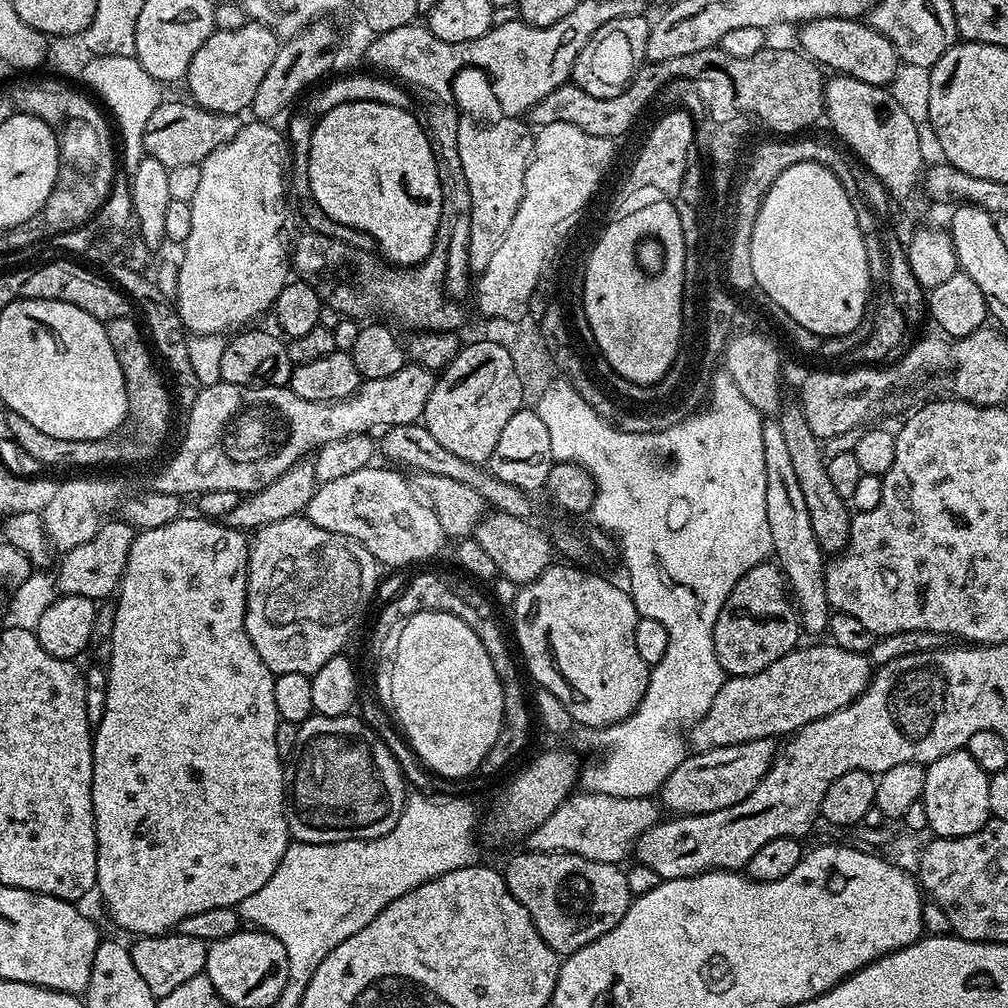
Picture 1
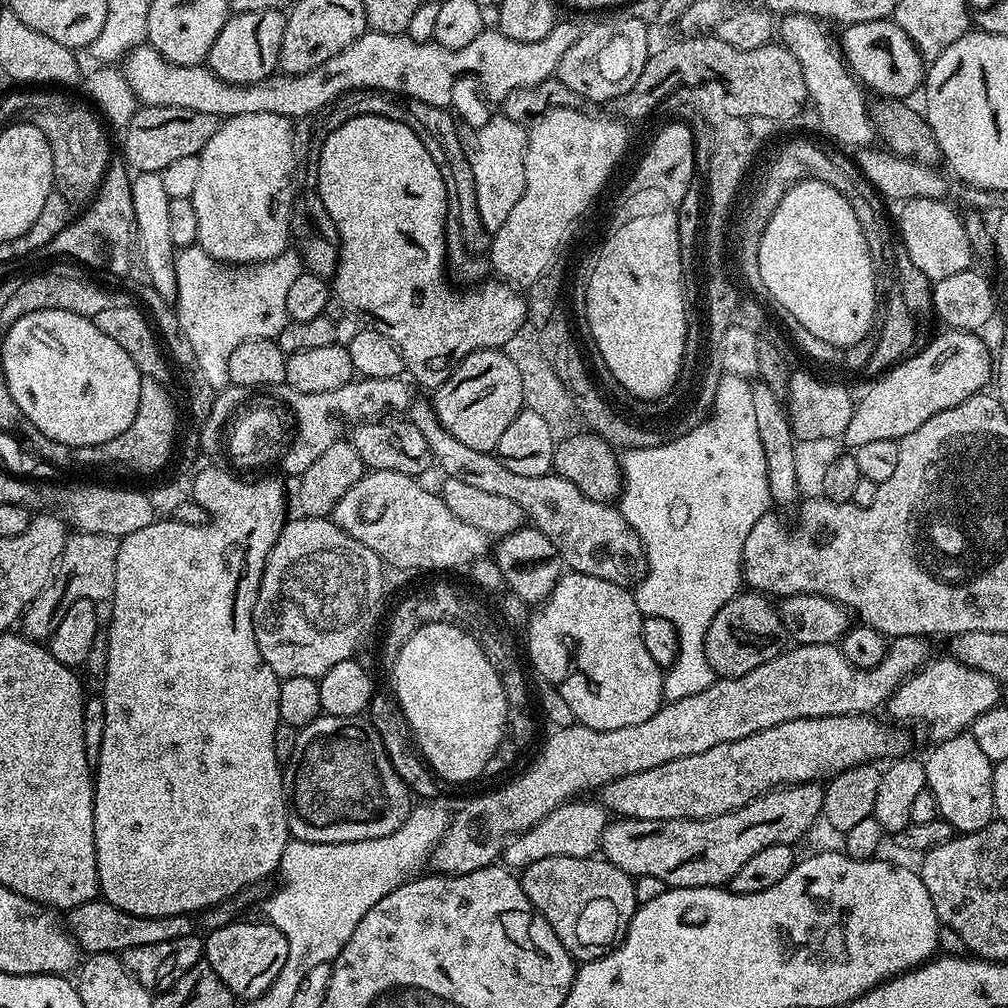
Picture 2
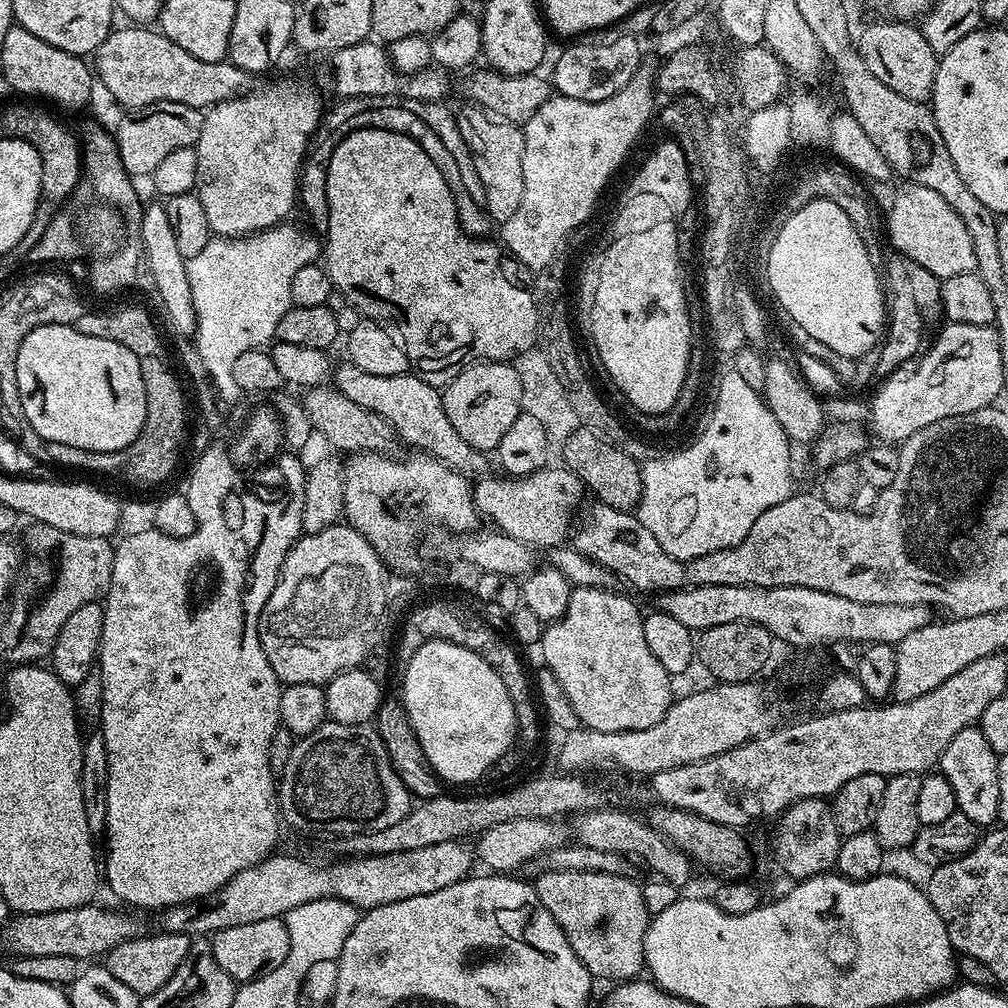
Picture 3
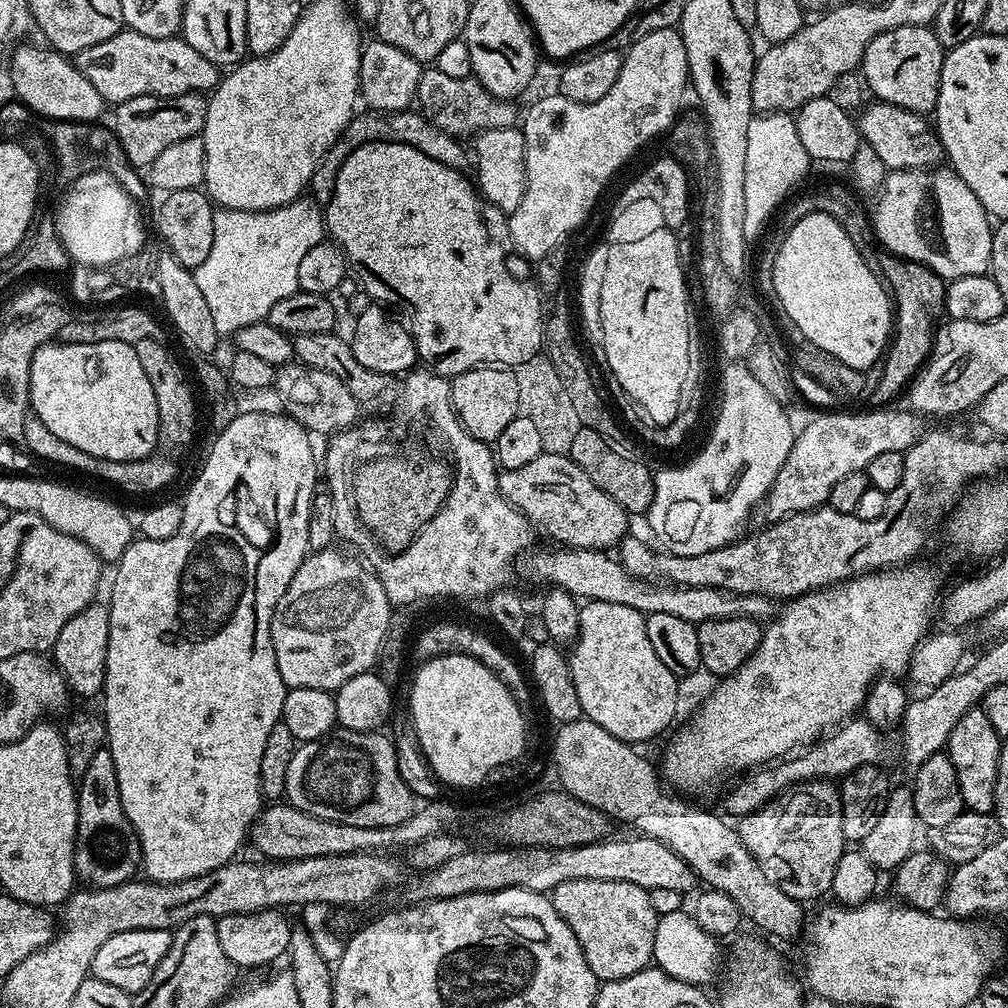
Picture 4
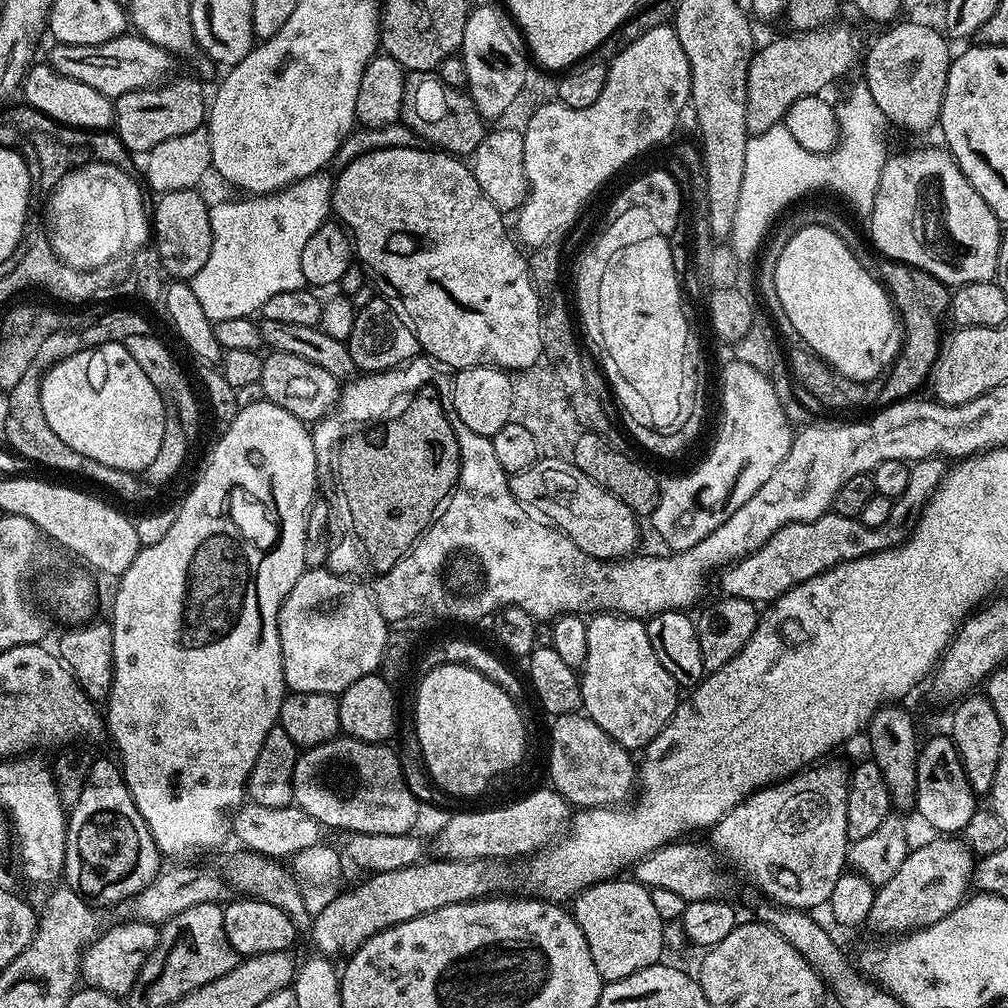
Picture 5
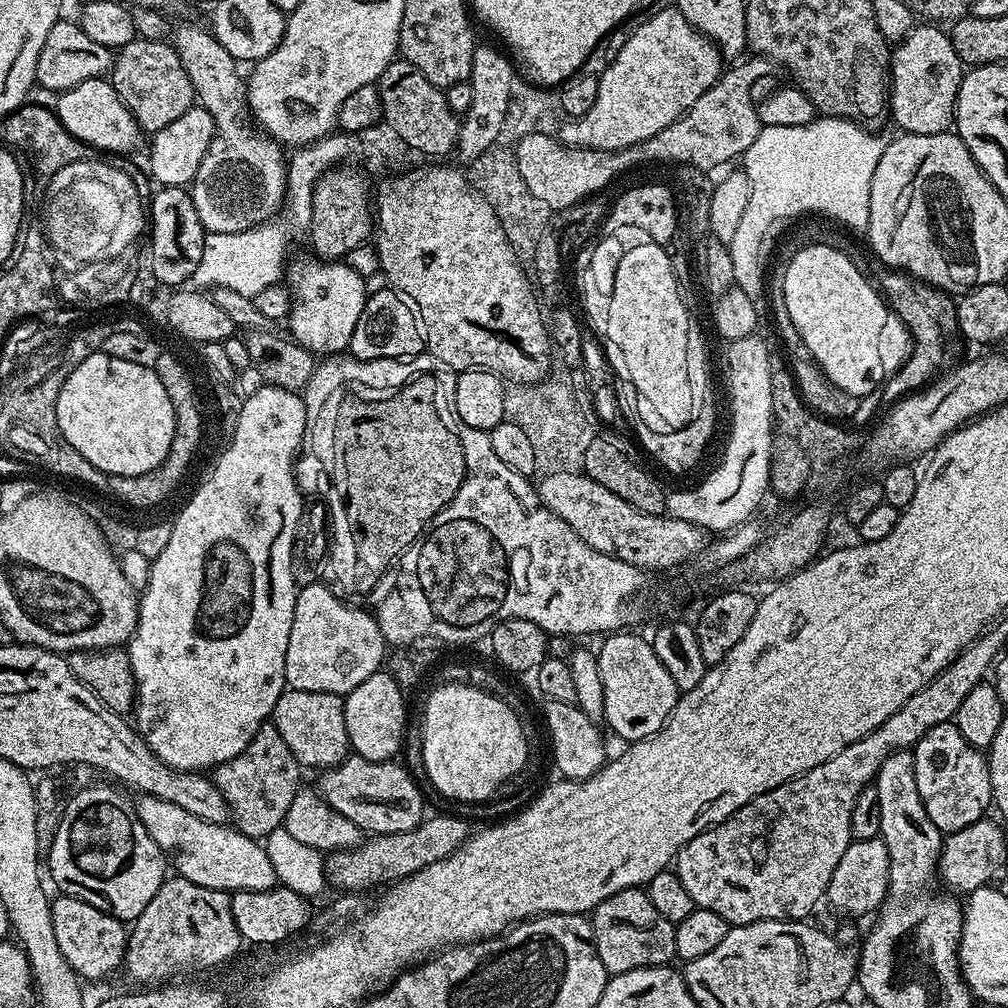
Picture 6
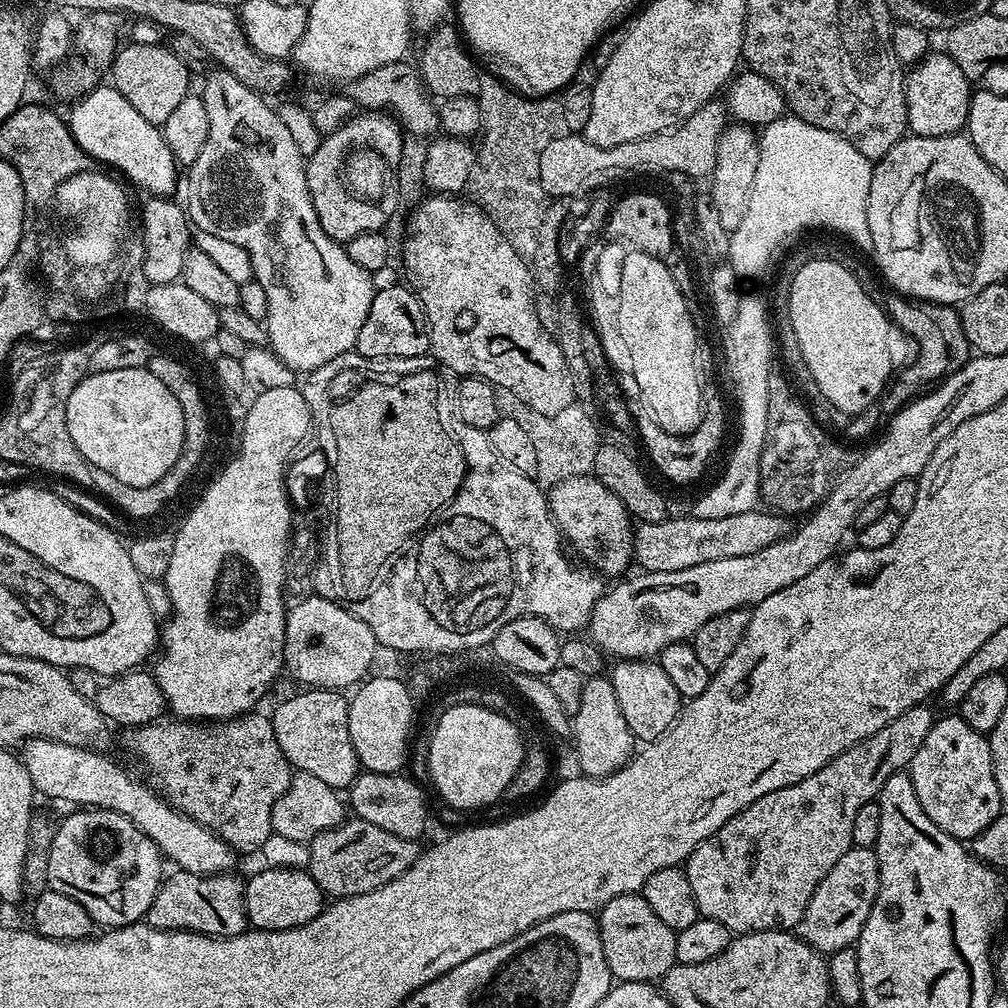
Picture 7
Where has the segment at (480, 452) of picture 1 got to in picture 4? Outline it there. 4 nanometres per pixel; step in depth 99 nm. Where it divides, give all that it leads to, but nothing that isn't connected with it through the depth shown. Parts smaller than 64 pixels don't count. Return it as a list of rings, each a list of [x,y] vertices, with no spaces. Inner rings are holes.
[[[481,366],[479,368],[467,368],[462,374],[451,377],[452,382],[452,409],[456,417],[462,422],[462,426],[474,438],[485,442],[495,442],[498,434],[514,422],[514,418],[520,415],[520,399],[518,398],[518,386],[520,381],[515,371],[504,366]]]

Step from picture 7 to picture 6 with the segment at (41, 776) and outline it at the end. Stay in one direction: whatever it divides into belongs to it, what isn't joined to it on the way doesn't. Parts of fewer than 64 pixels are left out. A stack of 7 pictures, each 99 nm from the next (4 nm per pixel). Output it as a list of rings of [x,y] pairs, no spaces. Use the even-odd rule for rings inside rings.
[[[151,794],[139,797],[136,804],[136,814],[140,817],[142,826],[150,834],[150,838],[170,861],[175,875],[186,878],[198,886],[206,886],[210,890],[219,892],[245,892],[246,890],[270,890],[277,887],[274,866],[270,866],[270,858],[266,854],[263,843],[259,839],[242,834],[234,826],[202,822],[202,818],[194,818],[194,814],[182,810],[182,806],[174,806],[174,802],[166,802],[162,798]]]

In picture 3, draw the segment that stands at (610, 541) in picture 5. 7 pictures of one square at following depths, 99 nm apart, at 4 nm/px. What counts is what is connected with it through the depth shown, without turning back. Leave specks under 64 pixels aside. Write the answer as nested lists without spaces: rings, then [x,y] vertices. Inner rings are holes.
[[[545,466],[529,476],[504,480],[492,475],[472,484],[472,501],[477,513],[483,519],[485,516],[495,531],[527,544],[533,550],[558,548],[569,539],[572,511],[581,507],[580,499],[586,496],[583,482],[569,468]]]

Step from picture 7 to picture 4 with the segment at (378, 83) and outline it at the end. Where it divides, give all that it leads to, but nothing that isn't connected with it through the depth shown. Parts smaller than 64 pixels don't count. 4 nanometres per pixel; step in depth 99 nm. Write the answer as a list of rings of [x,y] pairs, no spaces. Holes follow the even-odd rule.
[[[435,66],[429,67],[429,72],[428,69],[421,71],[416,100],[421,104],[419,107],[423,115],[448,136],[472,138],[486,130],[514,128],[518,124],[518,112],[516,116],[515,103],[512,100],[492,96],[490,90],[483,88],[473,75],[466,78],[450,78],[447,74],[439,72]]]

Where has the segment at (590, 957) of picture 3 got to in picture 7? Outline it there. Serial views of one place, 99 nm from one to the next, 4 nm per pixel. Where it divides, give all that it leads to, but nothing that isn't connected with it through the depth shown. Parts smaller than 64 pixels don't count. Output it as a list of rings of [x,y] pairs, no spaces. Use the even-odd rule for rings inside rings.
[[[631,892],[618,898],[610,898],[606,906],[599,909],[598,923],[602,950],[606,954],[606,966],[613,981],[630,983],[660,982],[676,962],[676,933],[646,902],[643,894]]]

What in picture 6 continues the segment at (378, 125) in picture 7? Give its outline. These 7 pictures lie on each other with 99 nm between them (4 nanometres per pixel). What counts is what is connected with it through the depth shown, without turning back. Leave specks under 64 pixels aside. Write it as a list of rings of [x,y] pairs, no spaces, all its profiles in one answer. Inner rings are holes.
[[[337,166],[327,172],[316,184],[316,196],[312,199],[312,244],[316,247],[315,255],[320,258],[342,258],[354,246],[365,243],[374,228],[372,213],[372,184],[354,168]]]

